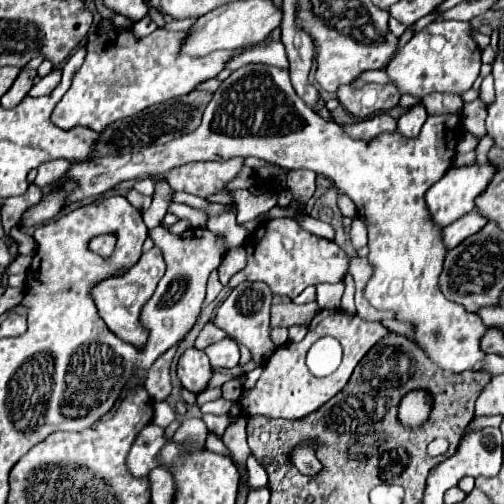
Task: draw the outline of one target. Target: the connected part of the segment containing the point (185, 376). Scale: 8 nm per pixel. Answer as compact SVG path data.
M188 348L182 352L176 372L182 386L190 392L202 392L212 376L208 356L204 354L204 350L198 348Z

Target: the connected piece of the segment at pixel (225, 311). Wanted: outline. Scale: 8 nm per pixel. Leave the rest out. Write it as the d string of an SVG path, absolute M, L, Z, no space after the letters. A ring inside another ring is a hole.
M242 282L238 284L230 296L224 300L224 304L218 308L214 324L218 328L222 328L230 338L238 340L240 344L244 344L254 362L264 362L268 360L270 354L274 354L276 346L270 340L270 304L272 304L272 290L268 284L264 282Z

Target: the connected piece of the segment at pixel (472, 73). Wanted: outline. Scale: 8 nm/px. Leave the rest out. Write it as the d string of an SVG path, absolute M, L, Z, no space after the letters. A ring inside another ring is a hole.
M444 20L428 24L424 30L416 32L412 40L386 66L386 74L400 94L424 98L432 92L462 94L470 90L480 74L480 66L482 66L480 48L474 40L472 24L458 20Z

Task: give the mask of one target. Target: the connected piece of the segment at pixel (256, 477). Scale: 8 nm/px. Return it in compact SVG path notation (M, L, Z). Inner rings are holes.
M252 454L247 458L246 467L248 471L248 486L252 486L252 488L268 486L266 470L256 462L256 458Z

